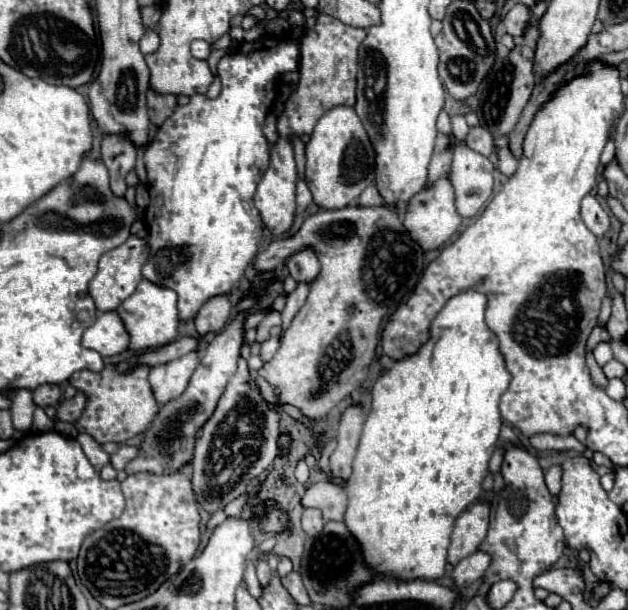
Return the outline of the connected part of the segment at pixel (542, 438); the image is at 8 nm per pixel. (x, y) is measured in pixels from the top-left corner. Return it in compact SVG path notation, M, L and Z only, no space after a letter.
M533 434L529 438L529 444L543 452L543 450L575 450L575 452L583 452L585 444L581 444L575 436L555 436L555 434Z

